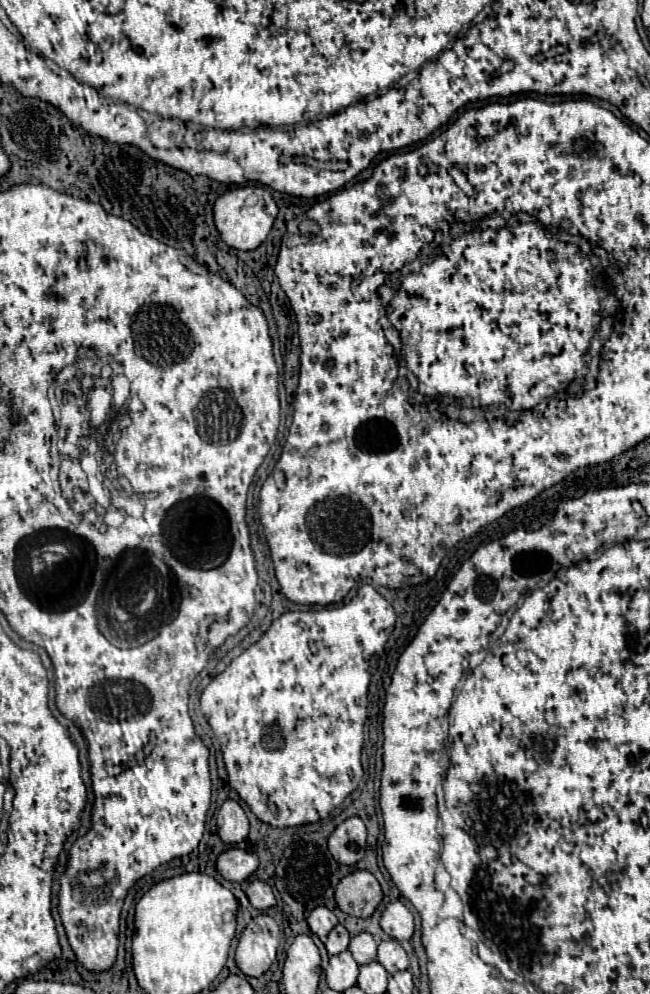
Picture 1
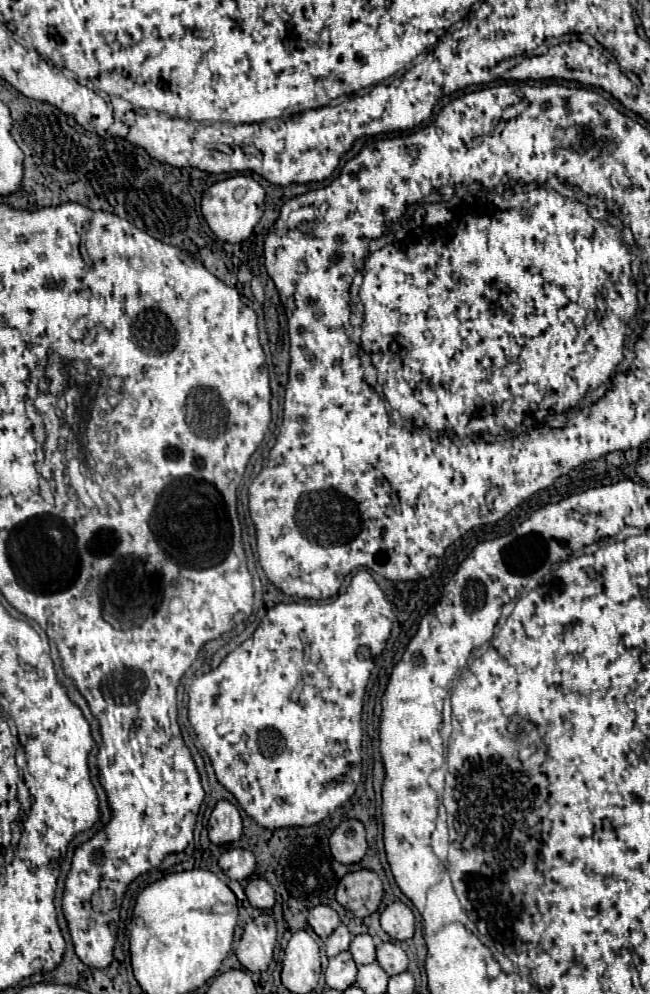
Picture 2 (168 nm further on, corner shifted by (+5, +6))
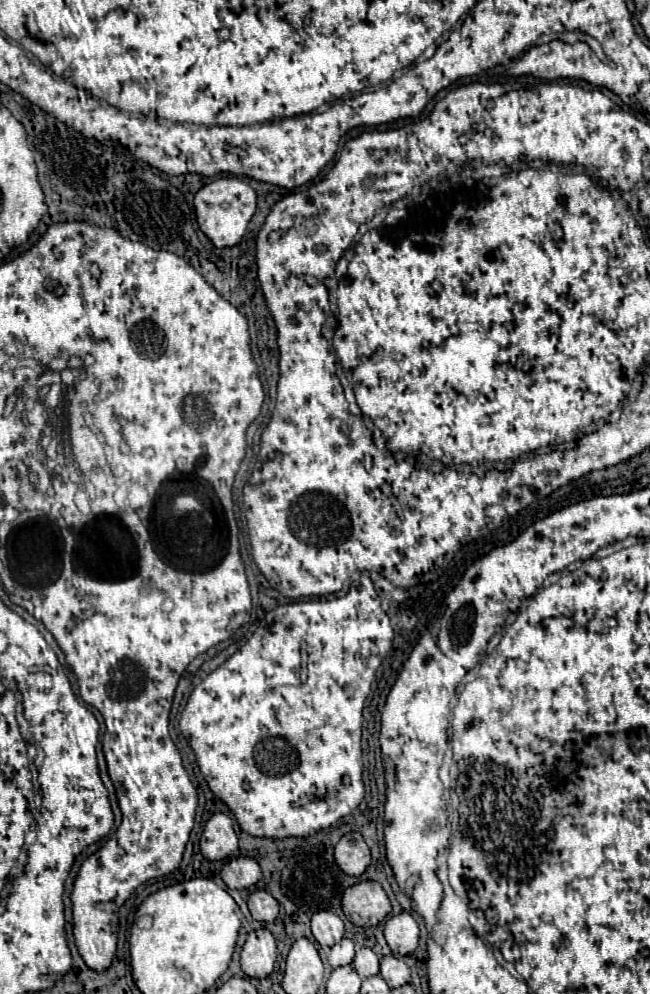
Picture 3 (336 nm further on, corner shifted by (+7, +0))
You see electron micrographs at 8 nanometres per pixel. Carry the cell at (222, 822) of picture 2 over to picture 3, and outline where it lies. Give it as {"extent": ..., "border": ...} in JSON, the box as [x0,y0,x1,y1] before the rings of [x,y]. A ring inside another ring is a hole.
{"extent":[201,814,237,860],"border":[[[213,814],[201,836],[201,854],[209,860],[223,860],[237,850],[237,834],[233,830],[233,820],[229,814]]]}

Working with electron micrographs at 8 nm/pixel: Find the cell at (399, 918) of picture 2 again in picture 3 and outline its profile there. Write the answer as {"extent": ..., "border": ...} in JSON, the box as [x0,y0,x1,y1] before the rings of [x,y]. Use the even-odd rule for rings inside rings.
{"extent":[383,912,419,956],"border":[[[409,912],[391,916],[385,922],[383,934],[385,934],[385,940],[391,946],[393,954],[399,954],[399,956],[413,954],[413,950],[417,948],[417,942],[419,942],[419,926]]]}

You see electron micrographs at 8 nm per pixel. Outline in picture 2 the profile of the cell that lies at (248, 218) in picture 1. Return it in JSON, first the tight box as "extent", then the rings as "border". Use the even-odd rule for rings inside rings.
{"extent":[201,174,265,244],"border":[[[235,174],[221,182],[215,182],[203,192],[201,198],[201,214],[207,220],[209,228],[219,240],[231,244],[243,242],[251,236],[263,210],[265,210],[265,190],[251,176],[243,176],[243,174]]]}

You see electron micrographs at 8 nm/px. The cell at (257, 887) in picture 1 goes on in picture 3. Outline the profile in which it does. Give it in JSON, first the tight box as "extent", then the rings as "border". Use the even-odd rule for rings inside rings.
{"extent":[247,890,279,922],"border":[[[267,890],[251,892],[251,896],[247,900],[247,906],[249,906],[251,916],[259,922],[273,922],[279,914],[279,904]]]}

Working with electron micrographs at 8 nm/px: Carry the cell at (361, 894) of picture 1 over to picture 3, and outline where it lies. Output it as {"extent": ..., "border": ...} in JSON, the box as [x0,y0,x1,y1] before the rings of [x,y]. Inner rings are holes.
{"extent":[341,880,391,926],"border":[[[373,880],[349,886],[343,894],[341,906],[355,926],[377,926],[391,912],[391,902],[385,890]]]}

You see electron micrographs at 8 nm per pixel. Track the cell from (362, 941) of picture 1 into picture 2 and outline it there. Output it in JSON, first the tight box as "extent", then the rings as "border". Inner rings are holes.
{"extent":[349,934,375,966],"border":[[[359,934],[353,938],[349,952],[353,954],[353,960],[357,966],[375,962],[375,942],[369,934]]]}

